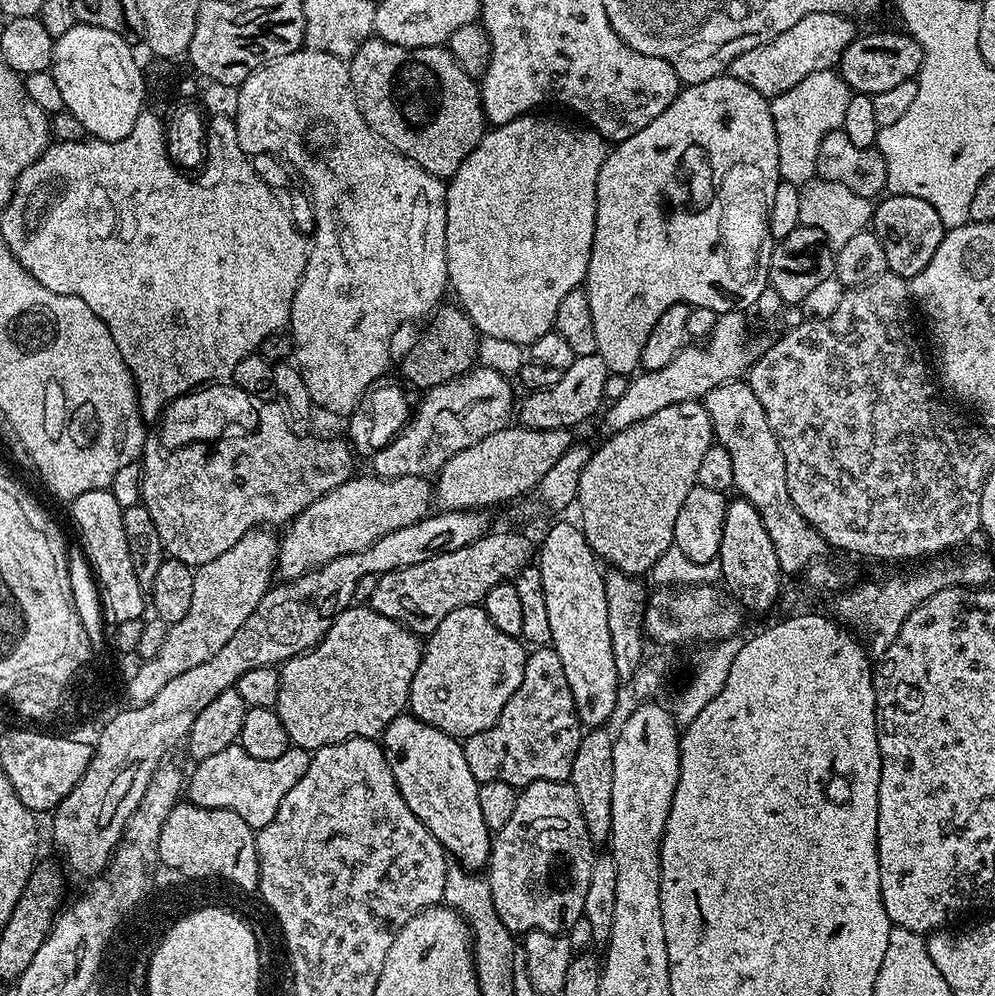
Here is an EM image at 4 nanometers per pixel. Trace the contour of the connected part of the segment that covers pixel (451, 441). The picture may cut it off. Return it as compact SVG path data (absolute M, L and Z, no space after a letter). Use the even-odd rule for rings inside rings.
M476 366L462 376L455 376L446 384L427 389L423 393L424 401L417 412L415 409L408 427L385 448L379 449L373 455L376 457L372 460L371 471L385 480L393 480L399 476L428 478L439 473L441 465L459 453L456 448L460 449L460 444L474 446L472 434L466 434L468 430L462 430L462 418L444 418L444 408L460 410L468 402L472 402L472 432L476 432L476 441L482 442L480 436L490 438L490 434L509 427L510 418L512 416L513 419L516 410L516 402L512 400L511 384L512 382L499 372L488 367Z

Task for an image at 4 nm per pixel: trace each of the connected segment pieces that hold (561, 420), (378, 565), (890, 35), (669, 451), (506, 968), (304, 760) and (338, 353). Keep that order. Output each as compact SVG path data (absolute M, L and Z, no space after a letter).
M599 354L577 356L576 360L560 373L560 380L541 392L529 391L528 397L518 406L518 420L525 428L567 428L588 420L605 403L604 391L610 375L606 362Z
M432 514L424 518L428 524L423 524L421 520L417 522L420 528L412 524L412 532L394 530L378 542L374 542L364 552L351 552L345 556L339 556L313 568L311 572L302 574L296 579L296 588L298 588L296 596L308 598L308 610L312 608L314 614L318 614L320 618L324 620L336 618L339 612L344 611L353 603L355 590L352 589L352 584L357 585L356 576L360 576L360 572L380 576L385 572L392 572L394 570L392 564L401 564L405 568L410 566L408 560L422 562L420 548L434 548L437 552L442 552L449 547L444 543L444 536L448 536L448 520L436 520Z
M903 31L900 32L876 32L873 36L864 37L861 35L846 46L838 63L838 71L853 93L875 94L882 90L891 90L894 86L898 86L898 82L906 82L920 75L920 67L924 65L922 46L913 36L909 36Z
M699 399L683 400L663 408L650 418L639 420L629 428L615 431L610 440L593 451L586 466L581 470L578 486L578 507L584 537L597 557L612 559L611 567L623 572L625 576L637 578L651 573L652 567L667 548L673 547L674 522L678 522L678 510L682 510L682 502L686 494L695 488L698 466L706 450L714 442L712 418L707 408Z
M449 863L443 901L451 904L451 907L463 916L465 924L470 929L470 936L474 941L474 967L477 977L511 977L514 962L518 959L518 944L517 941L516 944L512 941L515 940L513 933L509 932L508 927L500 921L494 910L487 879L483 875L473 874L459 863Z
M234 743L195 765L192 776L190 772L186 780L186 796L191 803L200 804L203 808L230 810L252 829L259 830L272 821L274 814L278 814L282 798L286 798L286 794L298 786L311 761L312 752L306 748L290 746L282 758L267 760L246 754L239 743Z
M301 50L294 54L286 54L282 58L265 64L256 72L251 72L239 85L236 93L238 110L235 114L236 133L241 150L249 157L264 156L269 152L272 156L281 156L302 179L308 183L308 192L312 195L312 216L316 219L316 233L310 236L308 261L299 286L292 299L290 317L290 333L296 343L294 363L299 368L306 382L306 390L310 390L310 398L317 409L325 408L336 416L347 417L361 407L370 389L381 379L380 376L392 364L392 343L396 335L407 324L420 320L423 316L431 317L441 307L440 299L444 291L449 291L448 263L446 262L446 194L445 181L439 176L430 174L422 166L418 166L410 158L388 145L383 138L362 118L352 93L352 83L348 73L348 65L343 59L329 52L313 52Z

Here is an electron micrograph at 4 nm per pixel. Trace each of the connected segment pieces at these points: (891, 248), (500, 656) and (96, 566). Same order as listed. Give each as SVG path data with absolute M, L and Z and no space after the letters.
M888 194L879 203L874 208L874 232L885 250L888 272L905 278L918 275L926 262L934 258L934 250L938 250L946 231L942 218L938 218L938 210L930 202L922 202L922 198L909 196Z
M480 604L450 610L424 644L424 656L408 695L411 715L457 738L494 726L514 690L522 686L528 654L517 637L504 634L490 622L490 614Z
M107 488L86 490L70 502L72 524L80 535L80 544L84 547L84 556L96 575L96 584L100 587L100 612L109 626L122 622L141 619L146 612L146 593L138 586L134 575L134 566L130 562L130 546L126 546L126 530L122 530L122 514L114 494Z

